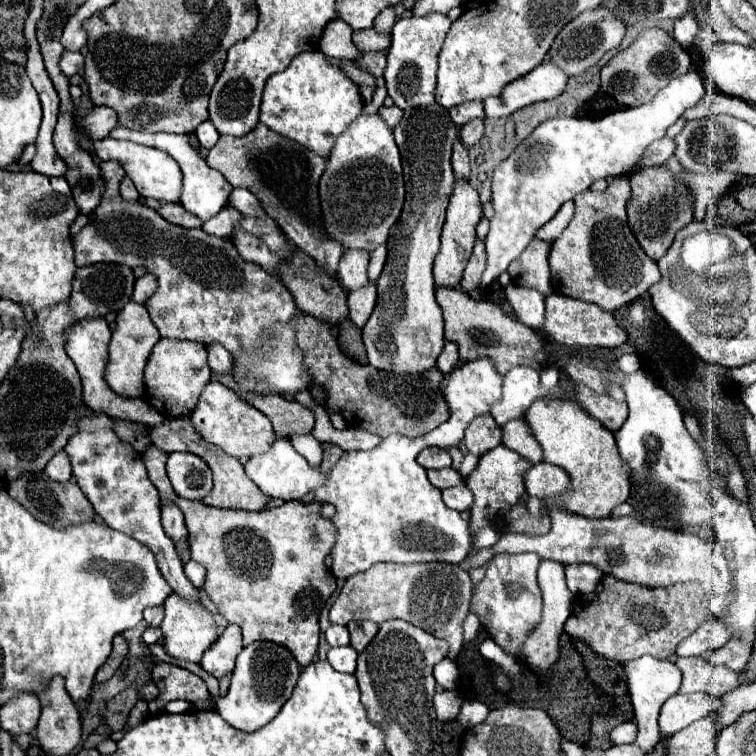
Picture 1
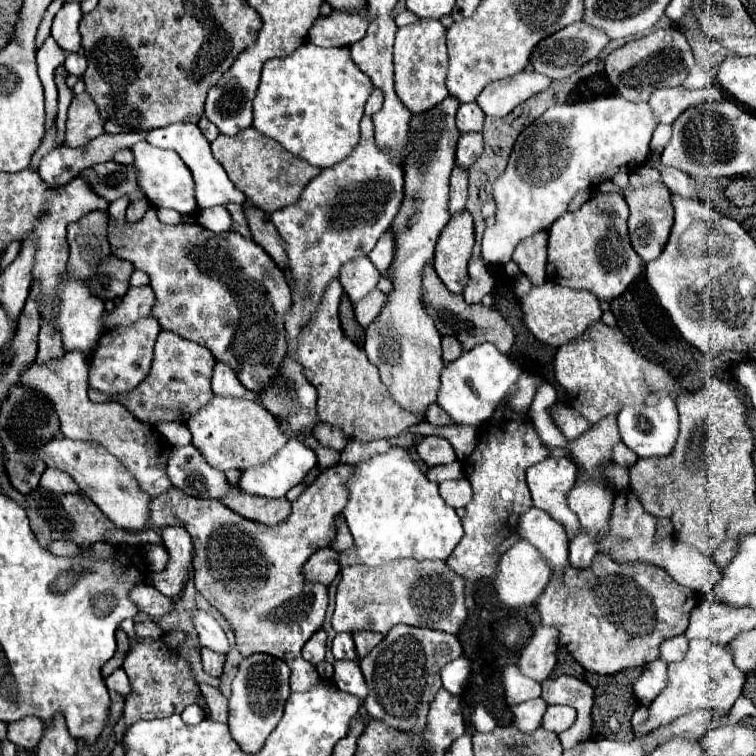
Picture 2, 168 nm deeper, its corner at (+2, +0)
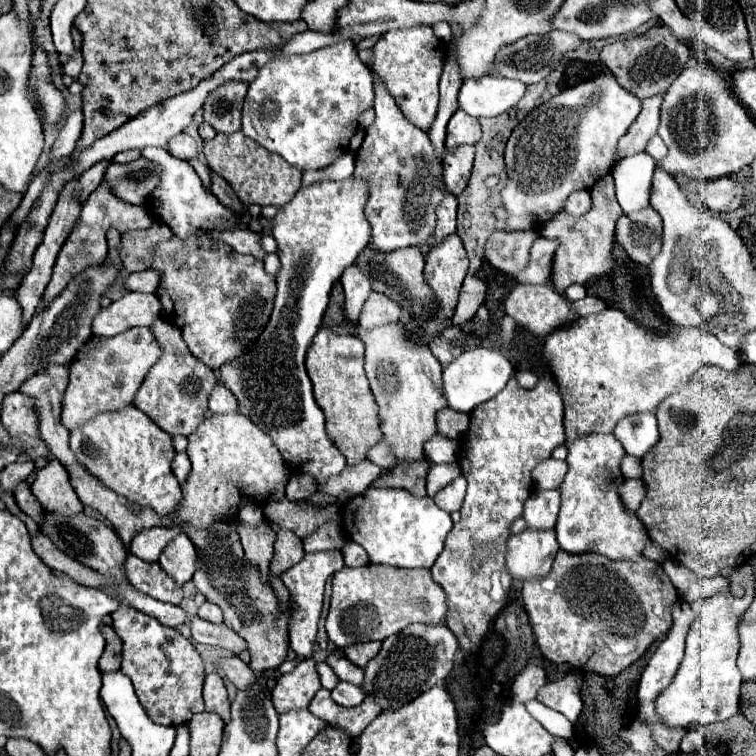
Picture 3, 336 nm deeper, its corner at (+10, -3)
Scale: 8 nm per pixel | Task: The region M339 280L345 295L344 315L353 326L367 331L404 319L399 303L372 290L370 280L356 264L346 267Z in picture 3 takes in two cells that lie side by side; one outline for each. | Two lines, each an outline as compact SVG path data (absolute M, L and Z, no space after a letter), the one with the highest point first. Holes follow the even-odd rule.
M356 264L346 267L339 280L345 295L344 315L350 324L358 327L364 302L373 291L370 280L362 274Z
M372 291L364 302L358 320L358 328L367 331L374 327L386 325L404 319L403 309L384 293Z

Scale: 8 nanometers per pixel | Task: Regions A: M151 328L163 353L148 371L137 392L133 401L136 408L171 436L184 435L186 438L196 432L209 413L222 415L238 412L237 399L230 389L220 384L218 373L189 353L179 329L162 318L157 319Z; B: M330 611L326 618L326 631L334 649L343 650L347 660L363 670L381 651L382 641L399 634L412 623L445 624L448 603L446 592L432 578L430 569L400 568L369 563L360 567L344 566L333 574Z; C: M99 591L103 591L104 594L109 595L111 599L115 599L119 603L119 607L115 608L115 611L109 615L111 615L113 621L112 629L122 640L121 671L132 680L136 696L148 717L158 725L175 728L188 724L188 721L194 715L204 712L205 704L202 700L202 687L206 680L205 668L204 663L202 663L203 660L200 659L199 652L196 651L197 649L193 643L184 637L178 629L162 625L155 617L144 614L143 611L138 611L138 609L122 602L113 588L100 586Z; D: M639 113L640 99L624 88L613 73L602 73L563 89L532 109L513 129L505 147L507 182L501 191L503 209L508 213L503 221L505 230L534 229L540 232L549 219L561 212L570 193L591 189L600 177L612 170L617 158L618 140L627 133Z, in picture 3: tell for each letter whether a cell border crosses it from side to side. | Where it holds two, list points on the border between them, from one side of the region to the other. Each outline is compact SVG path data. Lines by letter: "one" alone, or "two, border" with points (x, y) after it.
A: two, border (218, 381), (208, 396), (209, 412)
B: two, border (381, 641), (367, 640), (357, 642), (346, 646), (343, 650)
C: one
D: one

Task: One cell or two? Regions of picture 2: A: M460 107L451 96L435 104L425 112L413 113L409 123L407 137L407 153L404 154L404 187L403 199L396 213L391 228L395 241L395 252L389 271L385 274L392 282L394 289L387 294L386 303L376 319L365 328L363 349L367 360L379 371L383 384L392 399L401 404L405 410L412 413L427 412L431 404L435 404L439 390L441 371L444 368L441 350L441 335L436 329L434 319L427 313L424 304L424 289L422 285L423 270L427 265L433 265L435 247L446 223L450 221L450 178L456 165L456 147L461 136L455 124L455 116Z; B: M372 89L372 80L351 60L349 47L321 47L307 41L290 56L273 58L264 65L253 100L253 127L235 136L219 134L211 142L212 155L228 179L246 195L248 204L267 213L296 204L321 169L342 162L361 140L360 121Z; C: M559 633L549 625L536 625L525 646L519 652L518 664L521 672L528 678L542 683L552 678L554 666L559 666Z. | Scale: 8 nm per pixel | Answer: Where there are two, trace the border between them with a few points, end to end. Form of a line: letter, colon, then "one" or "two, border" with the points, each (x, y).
A: one
B: two, border (253, 127), (266, 136), (272, 137), (286, 149), (320, 169)
C: one

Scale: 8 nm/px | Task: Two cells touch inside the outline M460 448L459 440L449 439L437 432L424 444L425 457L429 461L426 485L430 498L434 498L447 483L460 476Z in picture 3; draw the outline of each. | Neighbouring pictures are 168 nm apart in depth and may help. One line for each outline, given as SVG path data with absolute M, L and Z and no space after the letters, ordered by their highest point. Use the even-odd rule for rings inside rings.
M436 435L431 437L424 444L425 457L429 464L450 464L459 462L459 450L461 444L459 440L449 439L445 435Z
M459 462L450 464L429 464L427 473L427 496L434 498L447 483L451 483L461 474Z

